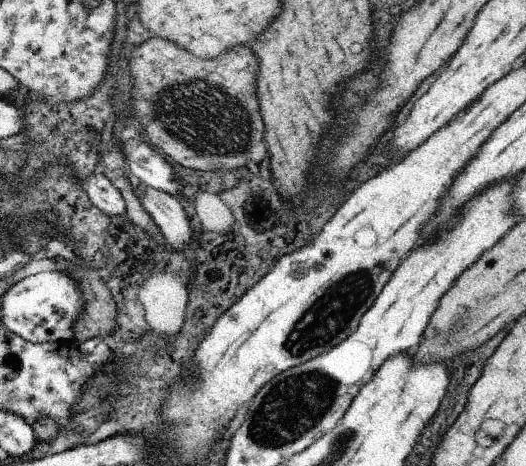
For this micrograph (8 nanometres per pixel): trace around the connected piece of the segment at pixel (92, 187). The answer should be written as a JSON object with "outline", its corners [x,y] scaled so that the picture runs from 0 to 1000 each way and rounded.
{"outline":[[[181,367],[160,388],[169,429],[205,464],[226,466],[241,455],[238,429],[217,393],[194,367]]]}

